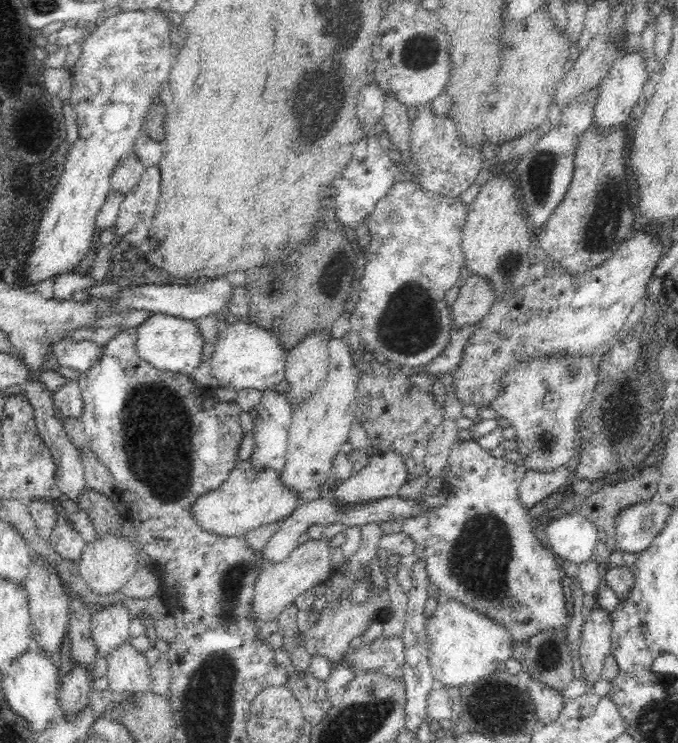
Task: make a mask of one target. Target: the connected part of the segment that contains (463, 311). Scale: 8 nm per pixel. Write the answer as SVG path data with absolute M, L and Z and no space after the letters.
M465 276L459 283L459 295L454 298L451 306L452 327L457 331L467 325L476 325L490 312L495 300L491 280L483 276Z

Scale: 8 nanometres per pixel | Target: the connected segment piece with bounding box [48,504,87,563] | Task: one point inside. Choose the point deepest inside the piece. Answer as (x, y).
(68, 543)

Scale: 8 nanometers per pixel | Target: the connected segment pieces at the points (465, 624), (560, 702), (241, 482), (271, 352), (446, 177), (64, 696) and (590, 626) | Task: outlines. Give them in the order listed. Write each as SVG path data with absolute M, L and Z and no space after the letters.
M444 598L433 611L432 616L427 617L425 633L427 636L427 660L432 670L435 685L445 687L455 692L459 686L472 684L486 678L494 670L504 670L506 662L512 658L512 646L514 642L508 629L485 614L470 610L464 603L456 599Z
M532 682L530 694L532 694L538 725L554 722L558 718L558 714L562 712L562 708L564 708L565 699L561 693L552 690L541 682Z
M251 460L236 463L217 489L203 494L192 503L196 525L220 537L244 537L260 526L282 522L294 512L298 504L295 492L280 482L280 475L280 470L252 468Z
M239 318L236 323L221 330L208 364L212 365L212 374L222 388L235 388L237 391L251 388L264 391L284 380L285 352L278 336L245 318Z
M432 104L418 107L416 118L410 122L410 155L419 169L418 184L434 194L456 198L475 184L480 171L485 170L482 166L485 149L463 144L457 134L448 130L444 116L434 114Z
M76 665L60 678L57 699L60 700L59 710L62 715L82 712L88 705L88 697L94 691L91 672L92 669L88 667Z
M598 605L587 610L584 620L579 653L583 681L592 689L601 679L605 657L610 653L613 622L610 613Z

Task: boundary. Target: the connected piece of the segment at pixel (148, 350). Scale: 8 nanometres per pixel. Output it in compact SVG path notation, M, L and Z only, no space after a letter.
M153 313L135 328L138 356L156 368L191 375L202 364L202 351L205 340L195 321L177 316Z

